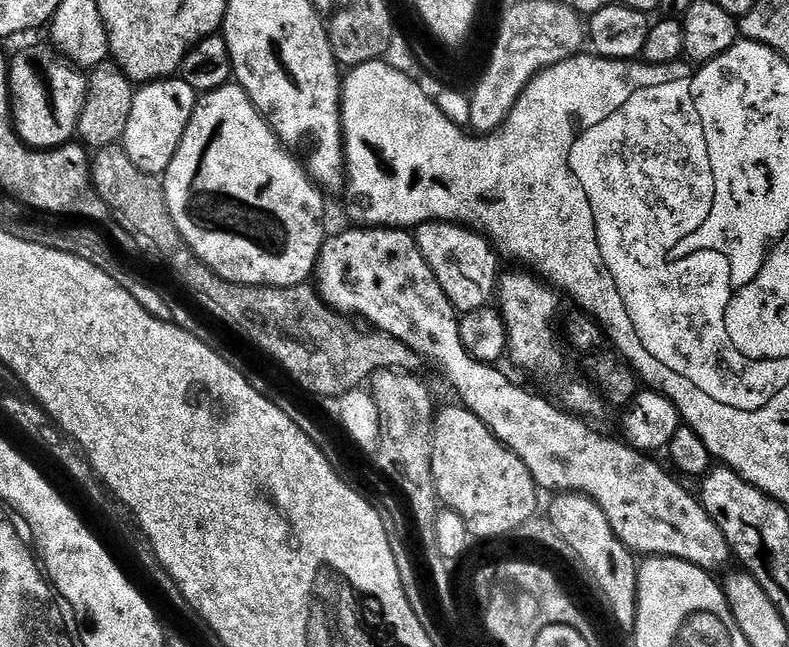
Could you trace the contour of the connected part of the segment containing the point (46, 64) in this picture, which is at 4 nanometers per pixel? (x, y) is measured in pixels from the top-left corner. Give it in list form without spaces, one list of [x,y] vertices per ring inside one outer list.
[[[32,48],[29,52],[18,53],[12,60],[12,96],[16,99],[14,120],[19,131],[41,150],[58,148],[77,135],[85,95],[86,76],[75,72],[68,64],[60,64],[56,52]]]

